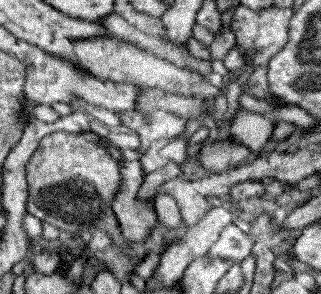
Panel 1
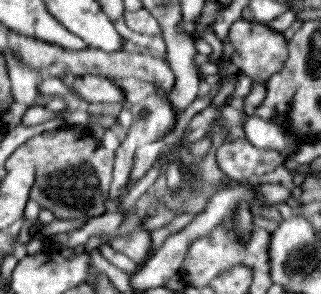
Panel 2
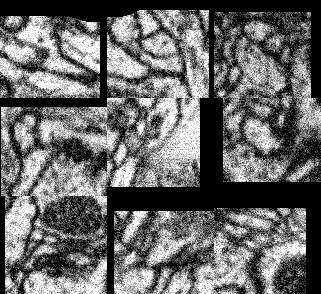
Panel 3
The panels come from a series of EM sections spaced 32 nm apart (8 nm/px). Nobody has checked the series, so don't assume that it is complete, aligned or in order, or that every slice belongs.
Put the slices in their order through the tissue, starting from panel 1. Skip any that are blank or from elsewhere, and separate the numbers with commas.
1, 2, 3

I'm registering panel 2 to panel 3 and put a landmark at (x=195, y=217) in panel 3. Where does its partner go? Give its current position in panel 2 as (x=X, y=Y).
(x=189, y=187)

